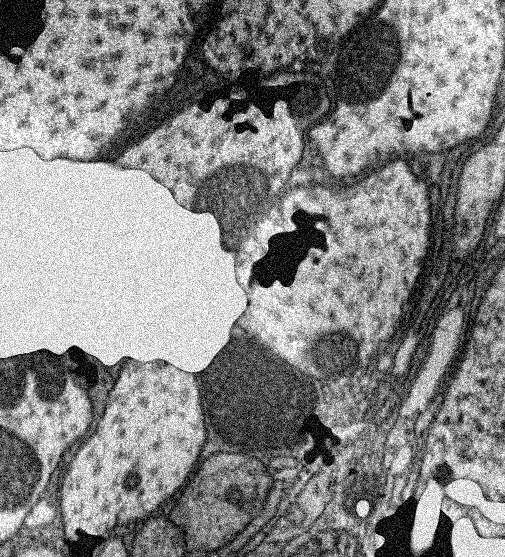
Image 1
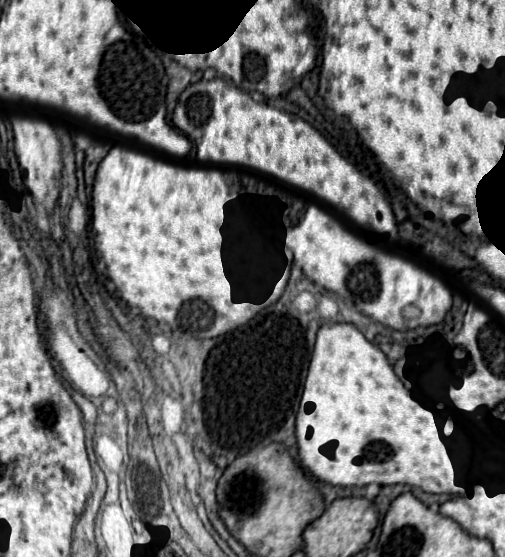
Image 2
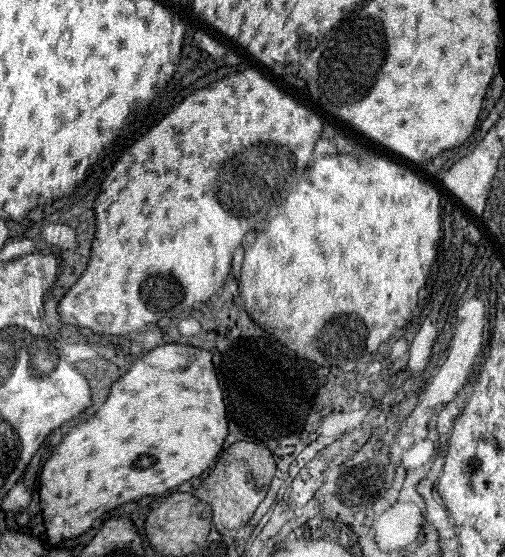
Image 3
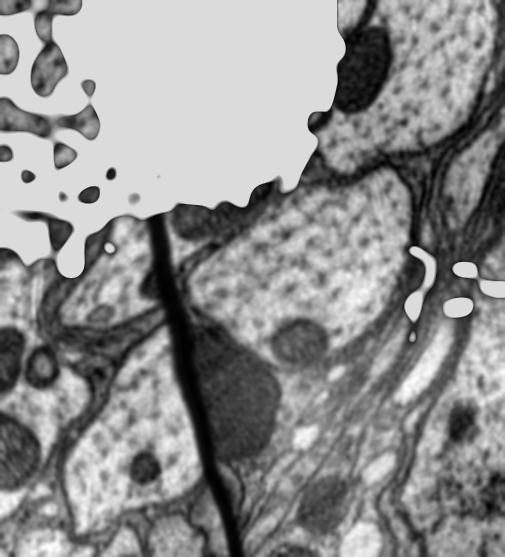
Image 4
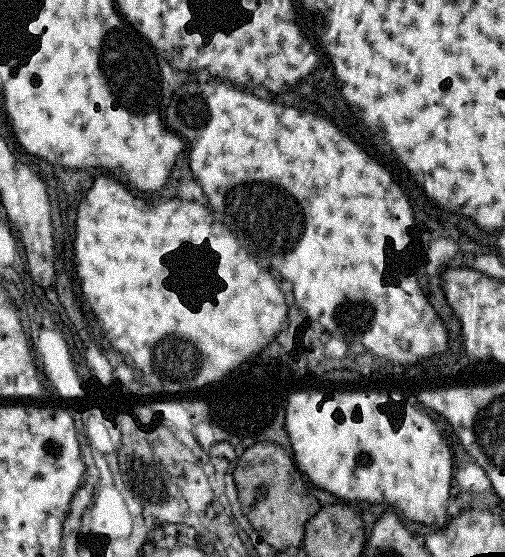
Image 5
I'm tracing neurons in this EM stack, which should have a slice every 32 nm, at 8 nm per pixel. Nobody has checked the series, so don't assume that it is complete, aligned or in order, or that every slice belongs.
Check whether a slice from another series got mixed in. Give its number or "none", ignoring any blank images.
none

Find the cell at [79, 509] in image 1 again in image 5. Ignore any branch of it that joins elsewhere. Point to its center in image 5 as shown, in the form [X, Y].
[351, 431]

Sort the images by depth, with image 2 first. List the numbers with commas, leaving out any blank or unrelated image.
2, 4, 3, 1, 5

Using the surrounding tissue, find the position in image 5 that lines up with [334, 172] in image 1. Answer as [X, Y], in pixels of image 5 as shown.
[158, 185]

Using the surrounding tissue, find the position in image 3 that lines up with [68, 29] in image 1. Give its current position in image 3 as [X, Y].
[80, 14]

